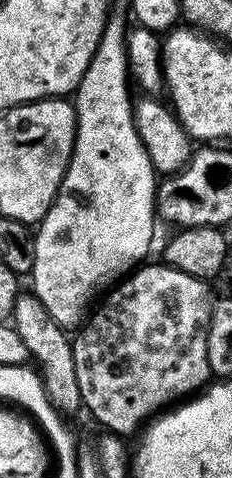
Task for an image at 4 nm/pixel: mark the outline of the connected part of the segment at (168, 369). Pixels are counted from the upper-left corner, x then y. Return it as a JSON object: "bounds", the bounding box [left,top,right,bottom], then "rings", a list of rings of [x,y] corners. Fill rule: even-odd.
{"bounds":[71,262,215,438],"rings":[[[164,262],[149,264],[146,268],[143,267],[130,271],[121,281],[126,280],[101,305],[98,303],[92,309],[91,315],[81,324],[79,331],[71,340],[73,357],[75,358],[75,382],[79,382],[79,394],[81,395],[84,411],[89,411],[105,427],[102,429],[122,438],[129,438],[133,431],[136,433],[142,425],[154,419],[162,410],[168,409],[170,406],[176,405],[178,402],[202,391],[211,380],[209,363],[207,362],[207,334],[209,333],[215,295],[213,296],[212,290],[209,289],[210,285],[191,274],[183,274],[183,270],[175,270],[170,264]]]}

